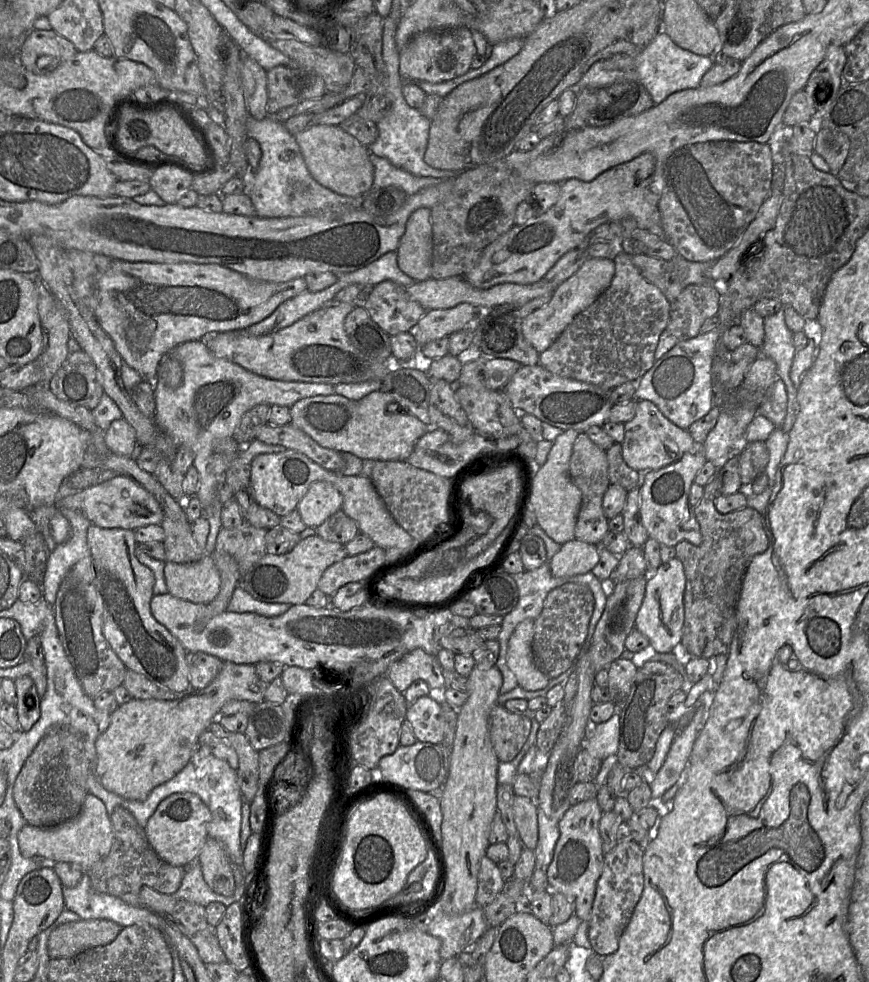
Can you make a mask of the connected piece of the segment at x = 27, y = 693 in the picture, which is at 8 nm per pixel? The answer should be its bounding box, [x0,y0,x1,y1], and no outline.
[14,676,42,731]

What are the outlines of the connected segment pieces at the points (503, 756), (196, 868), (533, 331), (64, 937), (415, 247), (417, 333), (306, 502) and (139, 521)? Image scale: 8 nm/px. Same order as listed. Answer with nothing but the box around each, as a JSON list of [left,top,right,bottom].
[[490,703,531,762],[173,859,238,907],[522,258,615,354],[49,919,122,959],[396,208,433,282],[414,303,481,350],[296,481,342,528],[58,474,164,530]]

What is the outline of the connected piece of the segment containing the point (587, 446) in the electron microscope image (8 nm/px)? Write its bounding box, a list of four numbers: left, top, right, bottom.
[569,433,610,544]

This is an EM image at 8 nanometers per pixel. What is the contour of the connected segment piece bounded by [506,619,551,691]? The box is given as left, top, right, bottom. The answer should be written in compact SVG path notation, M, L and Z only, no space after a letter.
M525 619L513 631L508 641L506 662L515 675L518 685L525 690L543 689L551 680L535 665L532 641L535 619Z

